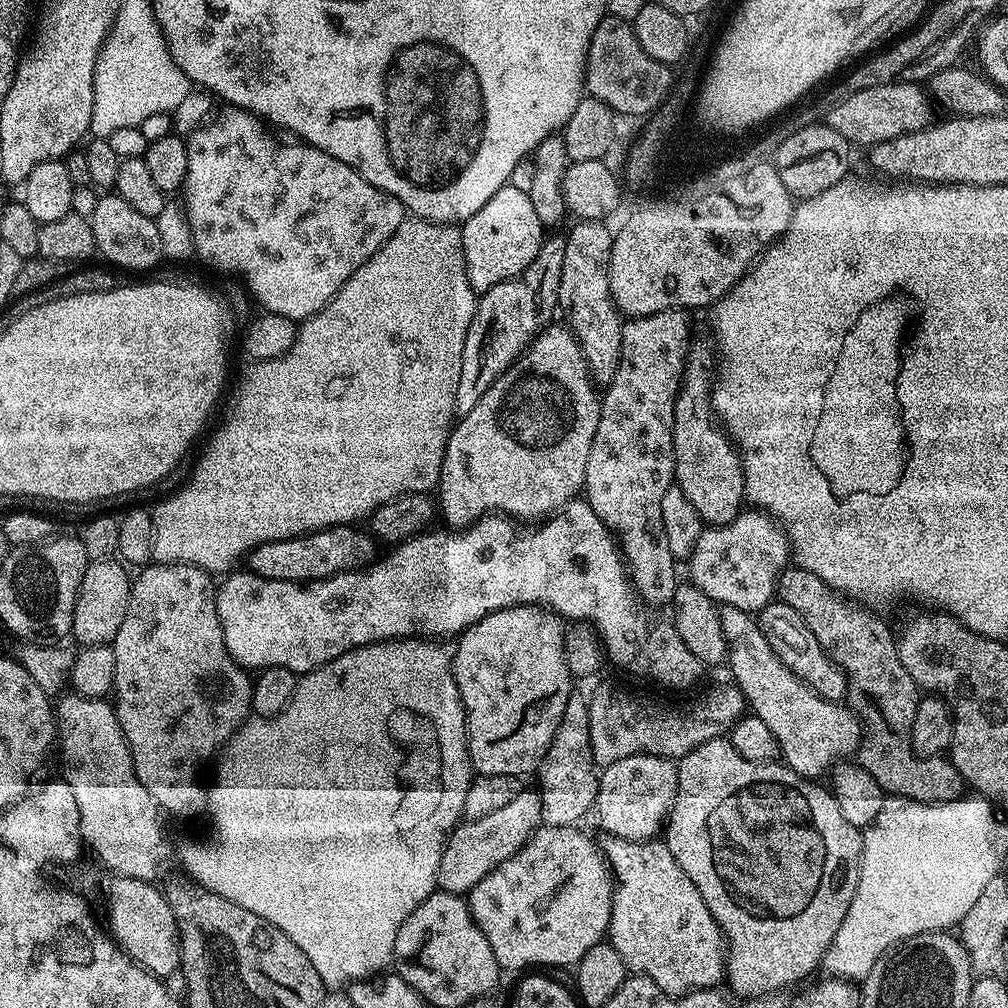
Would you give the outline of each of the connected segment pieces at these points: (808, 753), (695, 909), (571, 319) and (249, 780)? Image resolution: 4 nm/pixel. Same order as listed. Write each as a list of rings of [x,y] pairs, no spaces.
[[[729,604],[719,605],[720,621],[722,622],[722,634],[728,639],[727,667],[732,667],[731,679],[734,681],[740,693],[743,694],[751,715],[762,718],[766,726],[778,738],[780,756],[783,763],[793,768],[800,776],[820,778],[833,767],[834,762],[857,751],[862,739],[862,725],[855,715],[847,707],[841,706],[835,700],[824,700],[813,688],[807,688],[801,680],[795,676],[774,654],[770,642],[762,634],[757,617],[750,612],[743,612]]]
[[[607,834],[601,835],[601,837],[598,840],[600,850],[604,853],[604,858],[608,862],[608,867],[616,883],[612,889],[612,909],[610,910],[610,922],[608,923],[606,936],[614,946],[614,950],[618,950],[618,954],[623,958],[625,965],[633,973],[648,976],[663,992],[668,993],[670,996],[678,997],[686,992],[715,989],[719,985],[716,983],[719,980],[721,983],[726,976],[726,941],[724,934],[714,922],[706,902],[702,902],[702,894],[698,894],[694,882],[690,882],[690,878],[686,878],[682,866],[678,866],[678,862],[674,862],[674,854],[670,854],[667,843],[660,841],[659,844],[659,839],[656,838],[650,840],[627,840],[626,838],[618,838],[617,836],[609,836]]]
[[[580,220],[566,232],[559,296],[559,307],[568,308],[567,327],[580,344],[593,381],[600,386],[611,384],[618,370],[624,329],[621,313],[610,294],[608,267],[614,232],[606,225],[599,220]]]
[[[432,638],[381,640],[379,644],[363,644],[360,648],[343,652],[341,656],[331,660],[329,664],[324,664],[321,668],[315,668],[313,672],[303,673],[295,681],[291,699],[277,711],[280,712],[277,716],[253,715],[245,720],[235,734],[228,739],[228,743],[223,745],[222,751],[215,761],[215,764],[217,763],[216,777],[213,778],[212,784],[210,783],[208,788],[206,816],[212,819],[212,833],[209,834],[208,840],[188,840],[180,848],[180,864],[188,871],[185,873],[191,879],[202,885],[206,890],[210,890],[214,894],[222,894],[222,898],[227,898],[228,901],[243,906],[245,910],[250,910],[250,914],[258,914],[258,918],[278,926],[278,930],[282,930],[282,934],[286,934],[286,938],[290,938],[290,942],[294,942],[294,946],[298,946],[298,950],[302,950],[302,954],[306,954],[306,958],[310,958],[310,966],[314,966],[314,970],[318,970],[318,978],[322,978],[324,987],[328,990],[338,987],[339,984],[346,983],[345,985],[347,985],[349,982],[367,981],[372,978],[375,972],[381,971],[380,973],[383,973],[385,971],[383,968],[387,964],[389,967],[393,963],[392,951],[394,950],[394,942],[398,938],[398,930],[402,926],[402,922],[406,922],[406,918],[410,918],[410,914],[414,914],[414,910],[418,905],[426,902],[428,895],[437,891],[436,875],[438,874],[438,862],[442,862],[444,843],[448,841],[449,836],[452,835],[452,829],[461,823],[464,816],[466,794],[470,790],[474,779],[472,763],[468,757],[468,721],[464,718],[464,703],[460,700],[458,686],[452,677],[452,658],[449,649],[444,649],[440,644],[443,643]]]

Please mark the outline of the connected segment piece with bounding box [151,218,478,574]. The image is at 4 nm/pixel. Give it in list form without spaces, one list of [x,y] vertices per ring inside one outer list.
[[[406,218],[389,240],[365,264],[354,270],[336,297],[323,310],[315,312],[297,327],[296,340],[288,352],[272,360],[257,360],[248,364],[250,366],[236,388],[236,405],[229,410],[224,425],[209,438],[208,449],[193,466],[188,481],[173,496],[166,497],[157,508],[151,509],[154,526],[153,561],[192,564],[209,574],[224,574],[235,569],[239,560],[241,563],[248,553],[266,542],[289,540],[308,532],[318,532],[322,528],[334,528],[338,524],[355,525],[363,516],[364,519],[371,517],[386,502],[410,492],[428,494],[439,485],[448,435],[452,433],[458,416],[455,395],[462,375],[463,346],[478,299],[464,269],[464,247],[460,233],[461,229],[452,222]]]

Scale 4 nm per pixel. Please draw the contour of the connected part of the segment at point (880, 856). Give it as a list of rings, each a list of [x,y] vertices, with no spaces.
[[[957,798],[938,802],[937,804],[917,804],[915,802],[900,802],[897,808],[885,807],[883,812],[869,828],[863,829],[864,849],[860,855],[860,881],[858,890],[854,894],[854,902],[850,902],[850,910],[846,910],[846,918],[842,918],[842,926],[838,926],[838,934],[834,934],[834,942],[830,950],[824,955],[823,967],[829,968],[829,973],[840,978],[847,978],[853,982],[863,981],[870,974],[876,959],[885,952],[897,947],[901,942],[923,932],[942,932],[955,929],[966,918],[967,912],[974,907],[974,901],[982,894],[982,889],[1001,871],[1000,856],[996,853],[996,816],[993,805],[983,798],[964,800]]]

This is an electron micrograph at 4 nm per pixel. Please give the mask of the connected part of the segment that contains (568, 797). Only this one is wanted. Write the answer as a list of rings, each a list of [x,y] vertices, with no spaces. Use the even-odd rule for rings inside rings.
[[[573,698],[566,702],[562,722],[558,722],[558,730],[546,750],[543,764],[538,769],[539,776],[538,791],[542,798],[545,825],[576,826],[581,823],[579,820],[587,812],[593,811],[600,777],[590,742],[590,714],[587,699]]]

